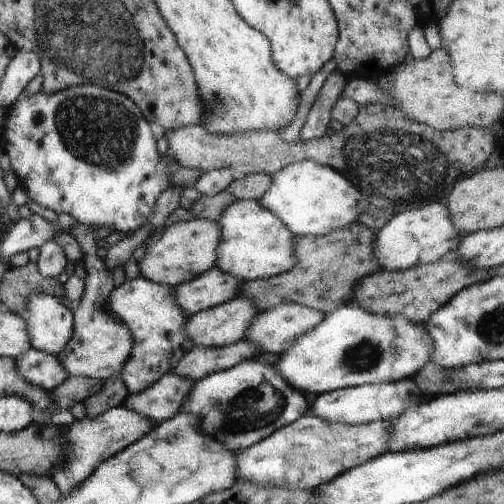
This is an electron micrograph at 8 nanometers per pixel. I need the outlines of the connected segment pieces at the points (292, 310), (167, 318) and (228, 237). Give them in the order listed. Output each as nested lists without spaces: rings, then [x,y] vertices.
[[[298,303],[281,304],[258,314],[247,340],[256,344],[260,353],[280,355],[324,320],[322,311]]]
[[[142,276],[135,280],[125,280],[122,286],[114,287],[110,292],[108,311],[122,318],[122,322],[126,322],[126,326],[135,335],[132,356],[121,372],[128,394],[140,394],[156,385],[162,377],[176,369],[182,358],[196,346],[190,340],[190,314],[178,306],[174,287],[152,282]]]
[[[241,200],[233,202],[222,218],[218,218],[218,226],[222,228],[223,237],[219,249],[218,269],[226,274],[232,274],[234,278],[242,278],[246,281],[277,277],[279,274],[289,273],[298,264],[297,250],[295,249],[295,236],[292,231],[273,211],[261,205],[259,201]]]

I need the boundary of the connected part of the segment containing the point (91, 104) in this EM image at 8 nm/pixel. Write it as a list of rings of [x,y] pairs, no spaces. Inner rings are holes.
[[[81,84],[76,86],[70,86],[69,89],[62,90],[61,93],[56,94],[44,94],[42,91],[38,91],[35,95],[29,98],[22,98],[18,100],[18,103],[10,108],[8,114],[8,121],[4,127],[3,136],[5,137],[5,143],[3,144],[8,157],[10,159],[11,170],[15,172],[18,178],[20,186],[28,194],[30,200],[34,200],[38,205],[50,208],[56,214],[68,214],[72,216],[78,224],[86,224],[91,227],[109,226],[111,230],[122,235],[124,238],[128,238],[138,230],[145,222],[146,218],[150,216],[152,212],[152,206],[156,202],[156,198],[160,196],[162,190],[166,190],[168,186],[168,180],[170,180],[170,172],[174,170],[174,158],[170,158],[166,153],[166,158],[158,158],[158,152],[156,152],[156,140],[152,138],[150,134],[150,128],[144,120],[145,114],[141,108],[137,106],[137,103],[128,96],[115,91],[110,90],[102,86],[92,84]]]

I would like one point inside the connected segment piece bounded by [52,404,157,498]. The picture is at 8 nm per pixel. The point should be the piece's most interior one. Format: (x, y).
(92, 441)

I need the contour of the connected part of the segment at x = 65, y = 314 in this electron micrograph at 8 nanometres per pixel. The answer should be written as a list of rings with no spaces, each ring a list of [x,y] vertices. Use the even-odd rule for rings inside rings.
[[[32,292],[26,302],[33,348],[60,356],[73,338],[73,313],[54,295]]]

